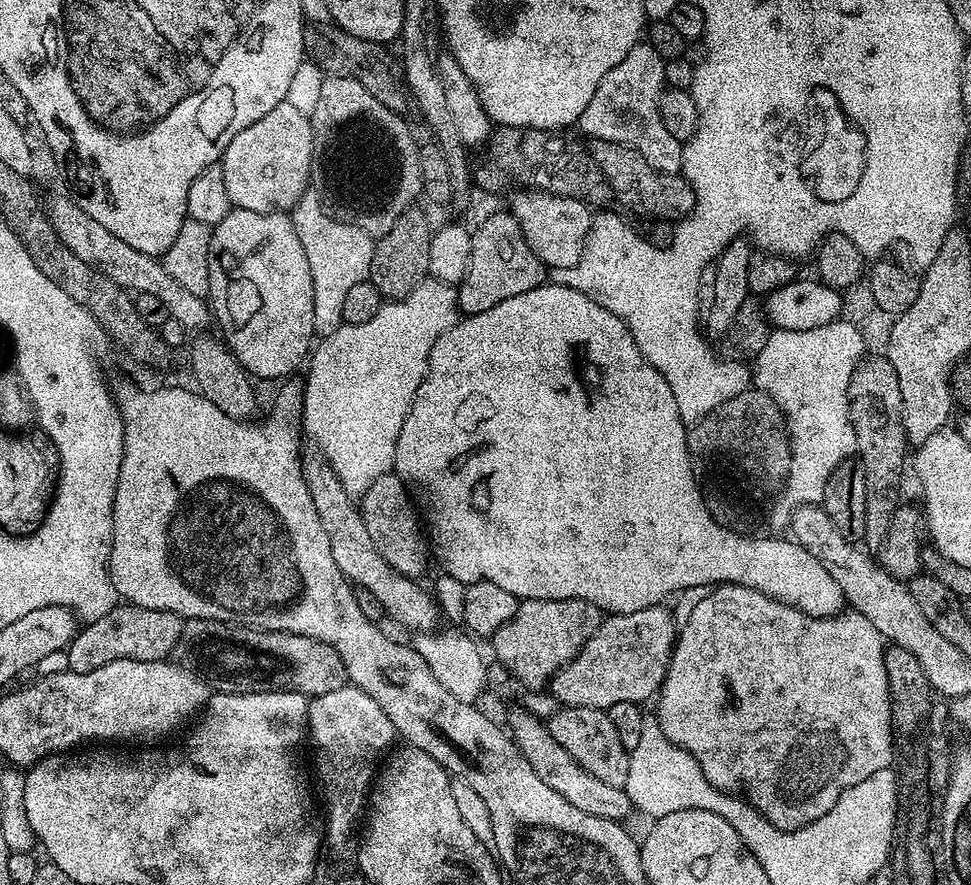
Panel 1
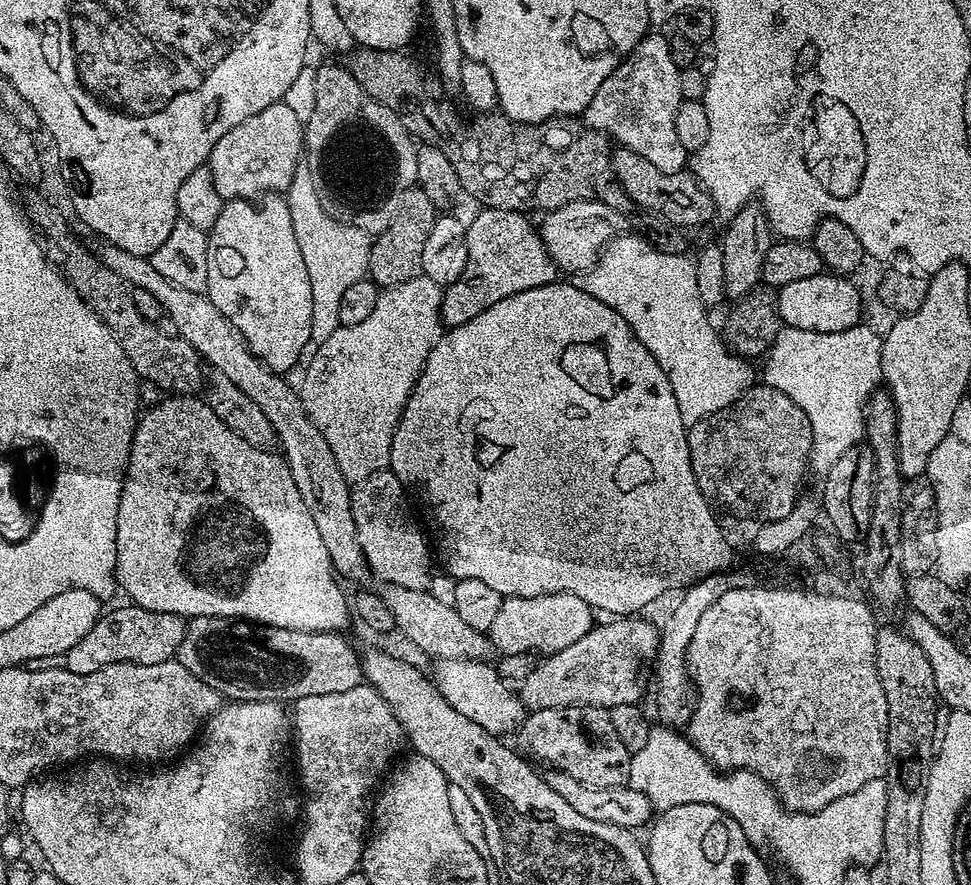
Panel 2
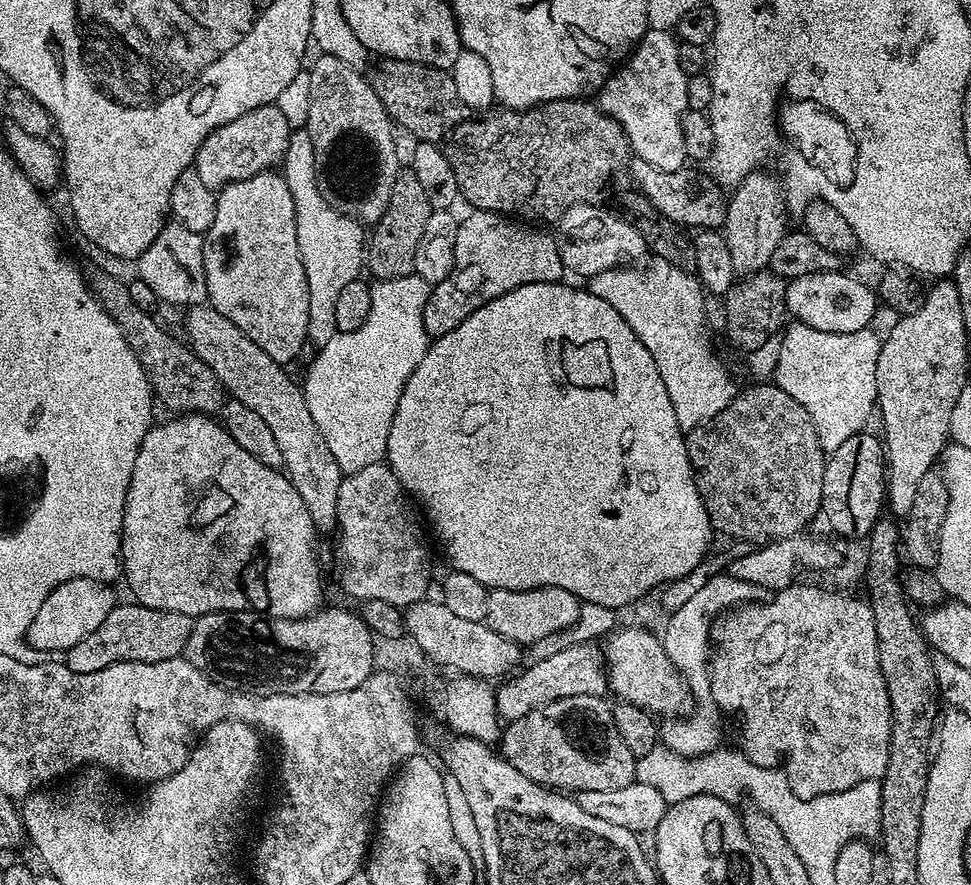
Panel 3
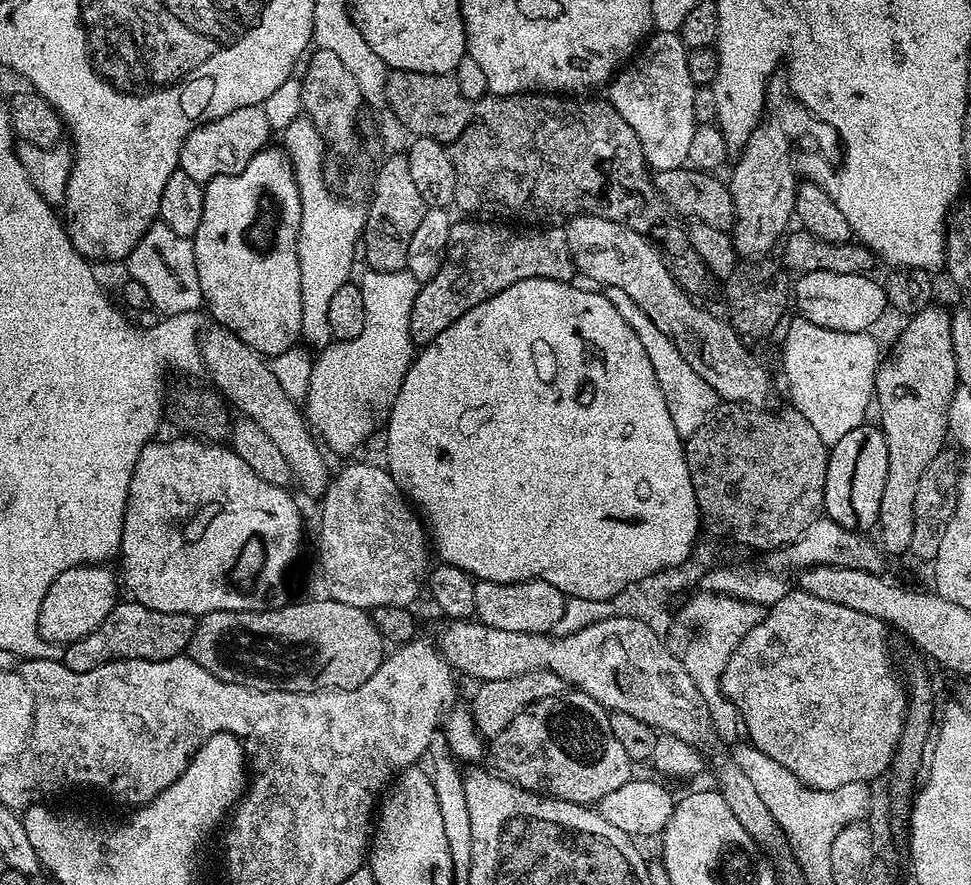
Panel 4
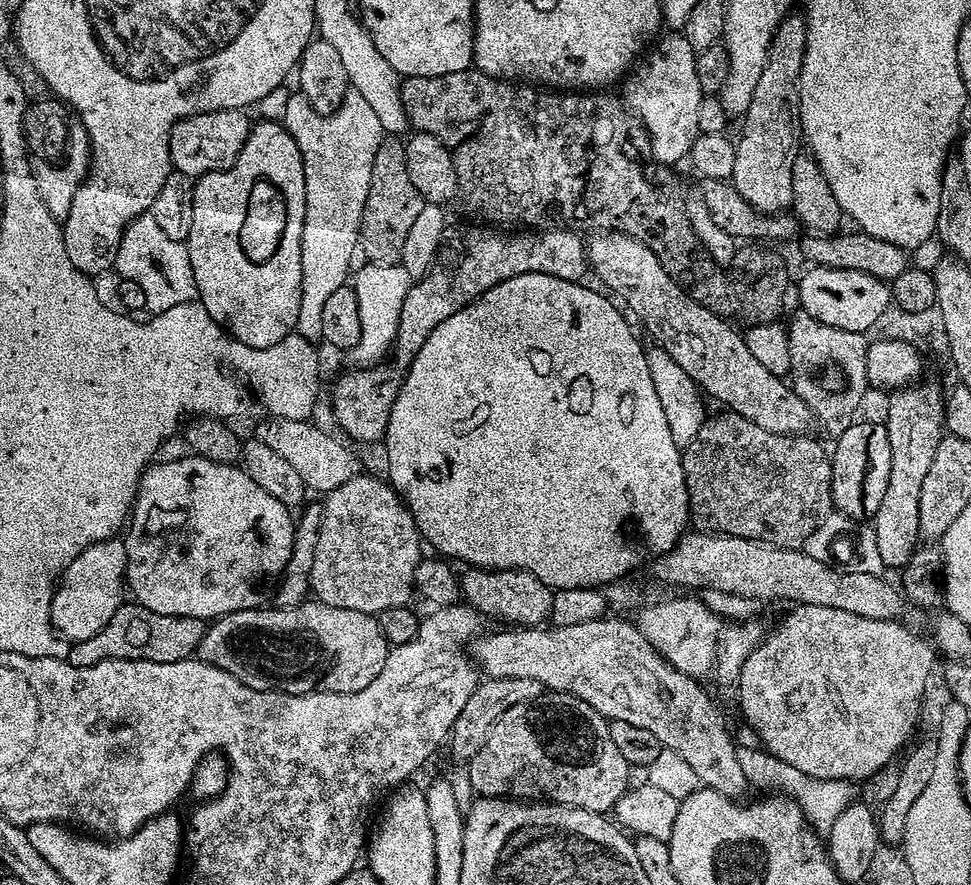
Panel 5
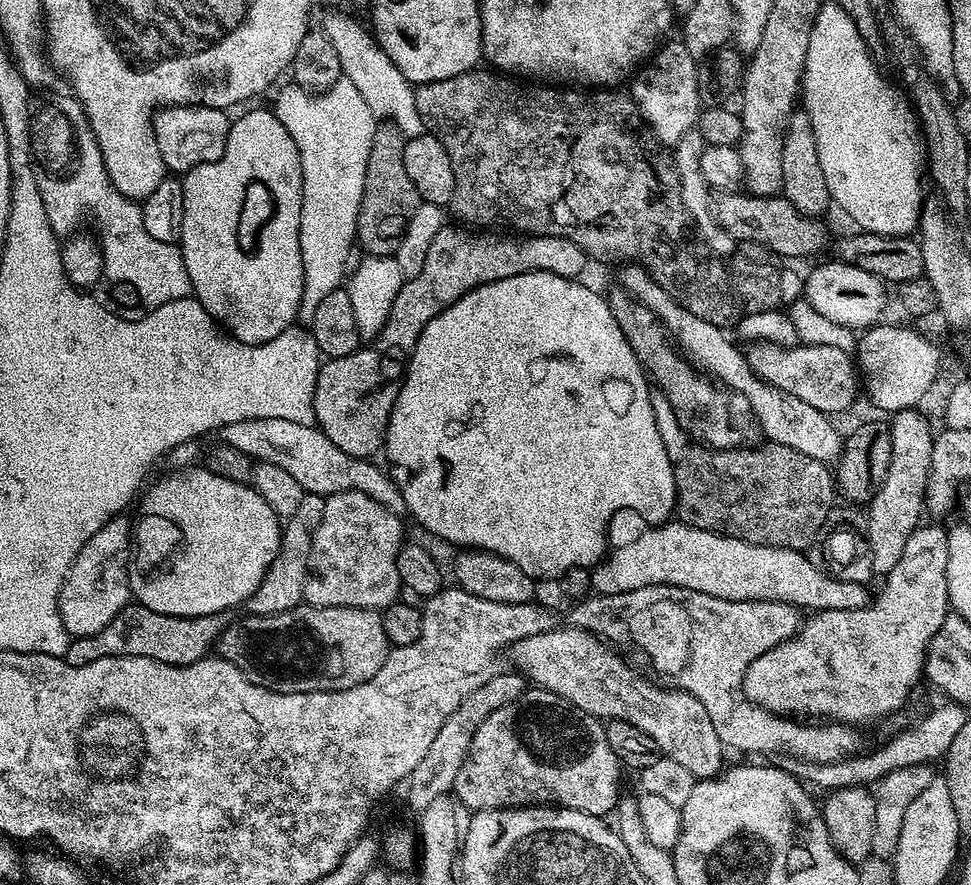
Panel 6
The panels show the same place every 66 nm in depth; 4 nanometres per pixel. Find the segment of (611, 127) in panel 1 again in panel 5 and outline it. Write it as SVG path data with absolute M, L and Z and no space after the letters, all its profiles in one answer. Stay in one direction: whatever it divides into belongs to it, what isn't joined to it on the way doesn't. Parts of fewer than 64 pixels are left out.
M682 34L663 36L643 53L642 62L623 77L622 99L626 107L644 123L657 164L676 166L683 156L685 159L691 153L692 144L700 135L698 110L705 94L698 86L697 49L692 48Z

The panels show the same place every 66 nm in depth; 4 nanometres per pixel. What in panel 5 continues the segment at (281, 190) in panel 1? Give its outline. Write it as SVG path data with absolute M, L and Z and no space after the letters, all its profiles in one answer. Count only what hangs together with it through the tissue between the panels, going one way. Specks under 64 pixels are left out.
M227 108L221 112L203 112L188 116L172 127L170 134L170 158L173 169L186 176L199 178L207 172L223 172L238 158L248 137L250 120L243 111Z

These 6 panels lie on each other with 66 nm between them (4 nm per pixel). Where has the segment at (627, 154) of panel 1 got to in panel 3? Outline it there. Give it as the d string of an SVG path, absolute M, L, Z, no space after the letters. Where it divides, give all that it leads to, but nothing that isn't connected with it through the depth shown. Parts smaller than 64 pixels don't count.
M633 159L630 164L630 180L663 219L680 225L684 230L723 229L728 208L725 189L711 175L704 173L703 176L700 172L691 172L690 168L685 166L673 172L658 170L658 166L650 166L650 162Z

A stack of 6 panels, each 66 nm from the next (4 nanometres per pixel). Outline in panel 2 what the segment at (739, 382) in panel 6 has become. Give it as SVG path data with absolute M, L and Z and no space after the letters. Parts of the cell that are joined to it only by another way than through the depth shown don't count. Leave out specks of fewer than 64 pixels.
M575 200L543 213L541 220L544 221L539 221L538 231L557 269L561 273L587 274L600 261L604 249L616 239L621 231L622 216L601 200Z

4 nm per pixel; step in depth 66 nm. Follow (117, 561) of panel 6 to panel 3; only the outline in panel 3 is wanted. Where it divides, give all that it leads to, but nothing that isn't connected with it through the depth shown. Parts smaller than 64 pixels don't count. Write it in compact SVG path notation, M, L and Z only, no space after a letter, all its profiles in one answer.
M74 578L62 582L54 590L50 590L38 614L30 622L26 644L40 652L67 654L70 646L82 642L86 634L94 634L94 630L102 626L106 614L110 614L110 610L116 607L118 597L111 592L112 590L109 585L88 578Z

